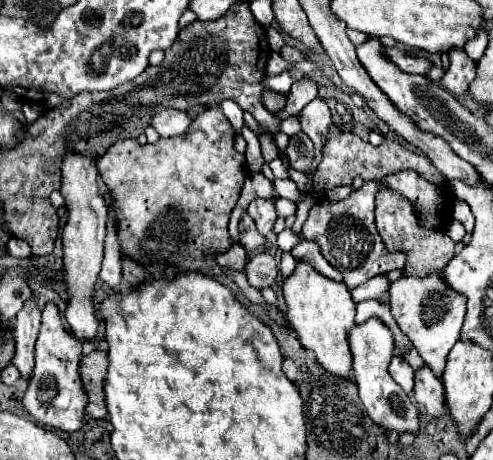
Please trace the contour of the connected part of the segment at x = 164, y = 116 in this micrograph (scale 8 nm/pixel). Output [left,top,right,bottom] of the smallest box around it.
[152,109,192,137]

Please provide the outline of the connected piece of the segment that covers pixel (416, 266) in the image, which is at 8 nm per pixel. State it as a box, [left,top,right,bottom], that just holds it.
[375,193,456,277]

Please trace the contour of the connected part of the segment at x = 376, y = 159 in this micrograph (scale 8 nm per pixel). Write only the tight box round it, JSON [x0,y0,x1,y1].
[312,123,452,199]

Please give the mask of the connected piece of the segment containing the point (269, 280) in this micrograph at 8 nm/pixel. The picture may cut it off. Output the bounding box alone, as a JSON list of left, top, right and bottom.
[244,255,280,291]

